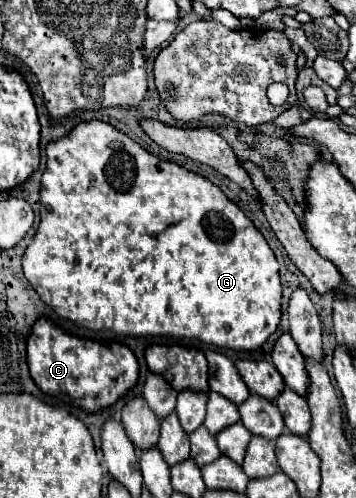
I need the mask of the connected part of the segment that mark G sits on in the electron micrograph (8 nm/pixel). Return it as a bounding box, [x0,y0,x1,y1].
[23,121,283,351]

